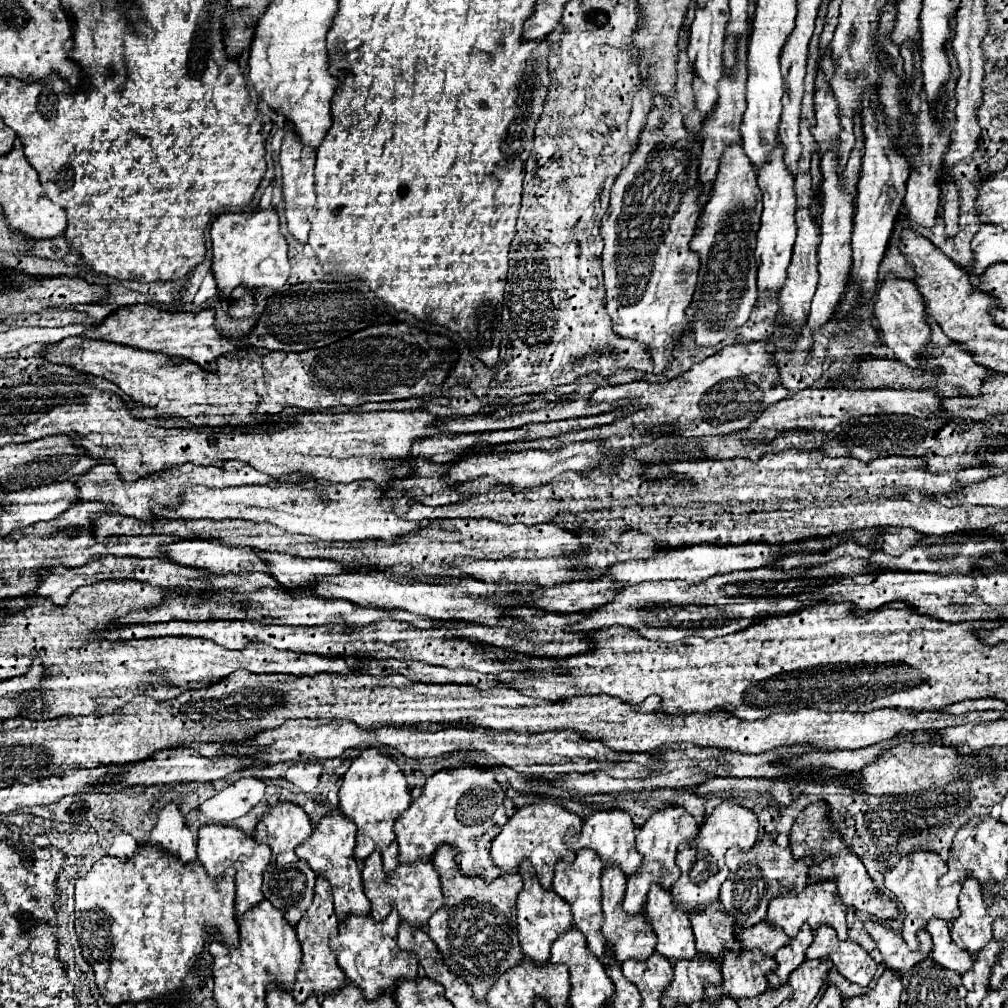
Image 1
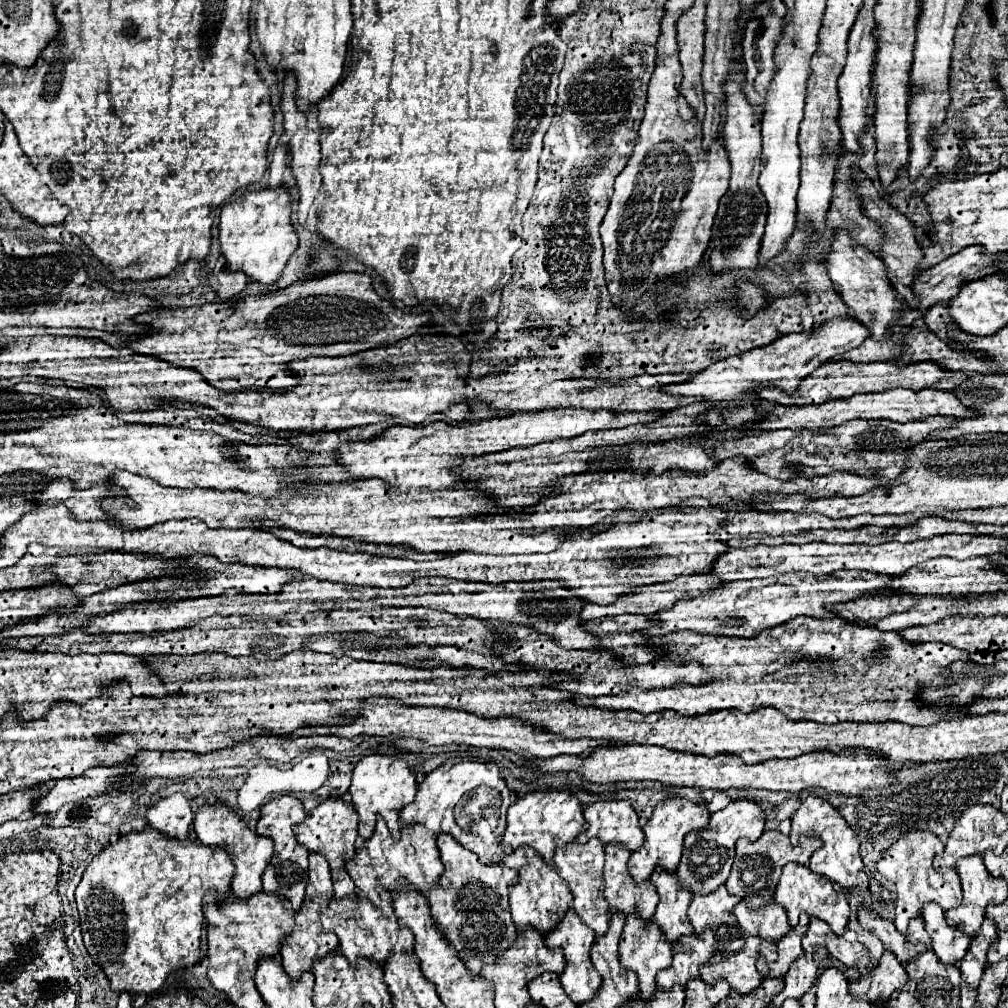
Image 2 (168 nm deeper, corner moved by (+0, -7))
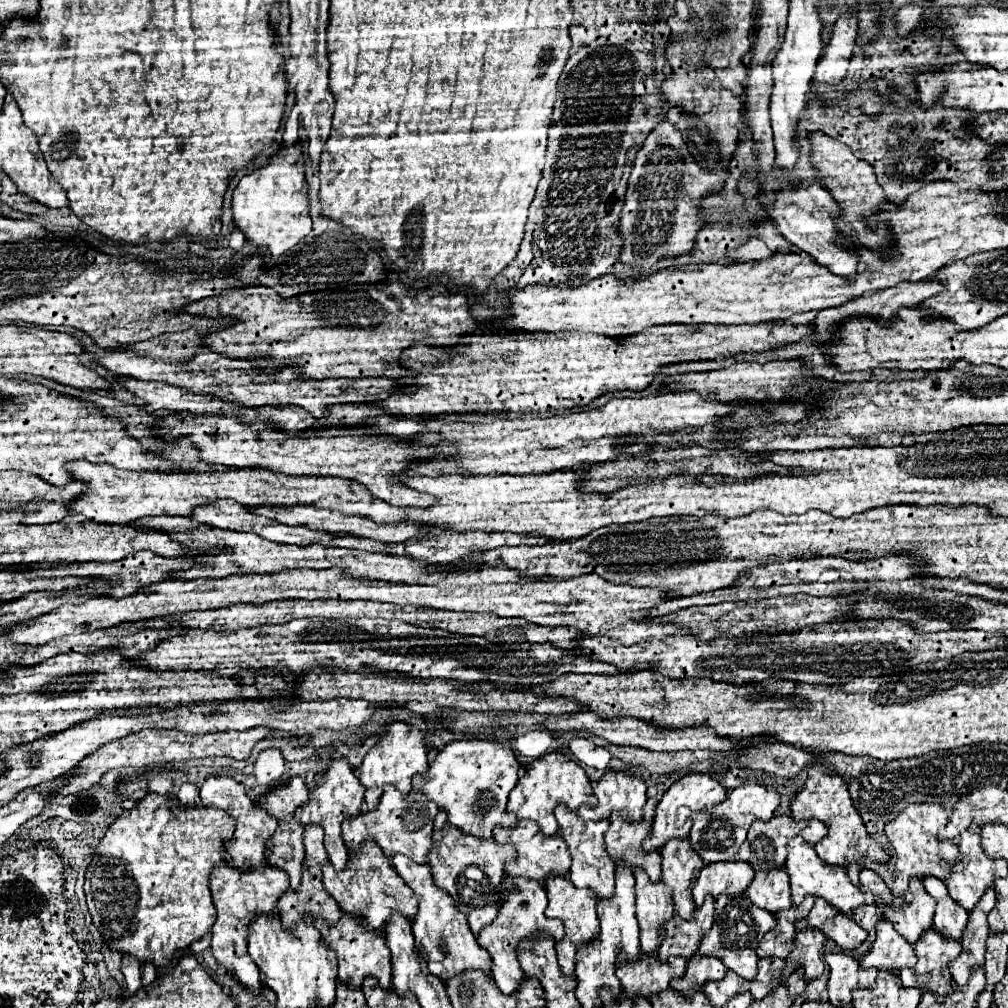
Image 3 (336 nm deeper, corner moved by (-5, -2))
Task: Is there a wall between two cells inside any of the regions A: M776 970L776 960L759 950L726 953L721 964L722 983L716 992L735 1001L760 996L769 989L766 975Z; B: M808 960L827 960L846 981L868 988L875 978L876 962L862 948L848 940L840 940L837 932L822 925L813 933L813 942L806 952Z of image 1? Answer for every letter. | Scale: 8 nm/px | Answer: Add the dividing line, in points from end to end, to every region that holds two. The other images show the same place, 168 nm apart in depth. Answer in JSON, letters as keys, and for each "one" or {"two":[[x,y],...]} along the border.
{"A":"one","B":"one"}

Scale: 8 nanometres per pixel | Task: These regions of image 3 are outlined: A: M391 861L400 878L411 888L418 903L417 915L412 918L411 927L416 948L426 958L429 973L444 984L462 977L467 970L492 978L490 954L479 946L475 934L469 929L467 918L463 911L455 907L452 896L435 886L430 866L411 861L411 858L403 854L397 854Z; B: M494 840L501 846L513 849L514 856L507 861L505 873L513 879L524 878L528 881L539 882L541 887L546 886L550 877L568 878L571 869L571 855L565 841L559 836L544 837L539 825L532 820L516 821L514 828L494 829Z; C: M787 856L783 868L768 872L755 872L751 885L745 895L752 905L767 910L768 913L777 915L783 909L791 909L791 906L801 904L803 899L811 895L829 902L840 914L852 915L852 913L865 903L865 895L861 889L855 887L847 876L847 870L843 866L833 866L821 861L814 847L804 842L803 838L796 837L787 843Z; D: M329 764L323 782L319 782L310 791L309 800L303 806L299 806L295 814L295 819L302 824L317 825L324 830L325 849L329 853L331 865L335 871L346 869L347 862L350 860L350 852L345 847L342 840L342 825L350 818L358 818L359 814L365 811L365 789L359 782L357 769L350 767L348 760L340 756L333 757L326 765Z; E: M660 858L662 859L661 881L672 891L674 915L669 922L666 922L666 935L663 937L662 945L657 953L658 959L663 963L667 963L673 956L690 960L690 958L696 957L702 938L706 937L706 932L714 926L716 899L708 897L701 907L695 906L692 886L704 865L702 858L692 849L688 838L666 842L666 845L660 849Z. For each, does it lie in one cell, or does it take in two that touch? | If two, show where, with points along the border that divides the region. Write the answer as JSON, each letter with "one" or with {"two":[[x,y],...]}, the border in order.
{"A":"one","B":"one","C":{"two":[[784,866],[789,881],[791,900],[794,904]]},"D":"one","E":{"two":[[695,906],[692,917],[689,920],[684,920],[674,915]]}}

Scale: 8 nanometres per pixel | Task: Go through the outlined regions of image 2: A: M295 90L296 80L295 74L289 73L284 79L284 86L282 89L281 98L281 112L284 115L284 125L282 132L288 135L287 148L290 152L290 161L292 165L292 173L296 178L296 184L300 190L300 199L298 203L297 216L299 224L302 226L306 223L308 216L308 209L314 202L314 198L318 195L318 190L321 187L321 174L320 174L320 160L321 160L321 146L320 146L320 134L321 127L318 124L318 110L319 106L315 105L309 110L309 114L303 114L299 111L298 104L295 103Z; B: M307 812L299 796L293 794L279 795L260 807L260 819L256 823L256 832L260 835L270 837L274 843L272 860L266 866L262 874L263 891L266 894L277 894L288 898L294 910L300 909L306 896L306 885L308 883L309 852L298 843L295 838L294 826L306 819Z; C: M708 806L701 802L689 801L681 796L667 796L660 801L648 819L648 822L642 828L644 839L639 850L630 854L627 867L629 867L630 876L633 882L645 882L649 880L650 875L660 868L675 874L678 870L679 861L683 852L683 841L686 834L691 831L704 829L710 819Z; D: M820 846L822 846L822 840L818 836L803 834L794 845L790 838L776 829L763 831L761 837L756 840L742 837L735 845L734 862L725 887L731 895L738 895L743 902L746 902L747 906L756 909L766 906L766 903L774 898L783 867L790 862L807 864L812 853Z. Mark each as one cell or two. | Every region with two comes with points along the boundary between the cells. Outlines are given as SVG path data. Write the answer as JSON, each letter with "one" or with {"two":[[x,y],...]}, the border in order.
{"A":"one","B":"one","C":"one","D":"one"}

